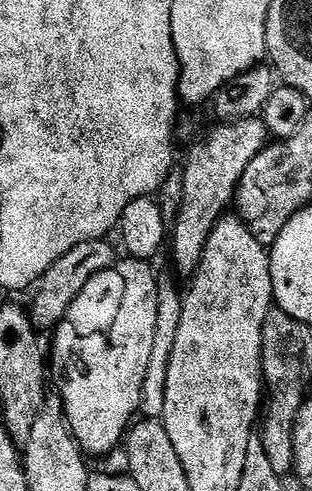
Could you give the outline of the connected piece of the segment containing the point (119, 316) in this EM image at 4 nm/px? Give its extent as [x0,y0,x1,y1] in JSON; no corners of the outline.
[50,259,160,457]

